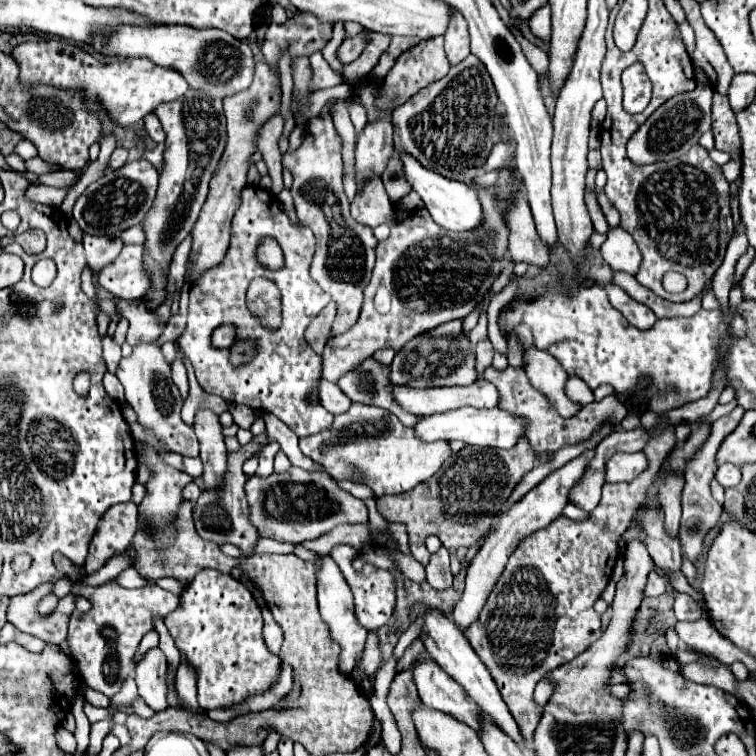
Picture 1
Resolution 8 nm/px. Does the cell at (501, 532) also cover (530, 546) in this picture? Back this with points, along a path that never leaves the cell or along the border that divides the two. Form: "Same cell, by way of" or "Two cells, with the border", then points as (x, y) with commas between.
Two cells, with the border (492, 588), (504, 571), (508, 558), (517, 548), (517, 545), (528, 534), (547, 527), (555, 519), (558, 519), (559, 515), (562, 515)

